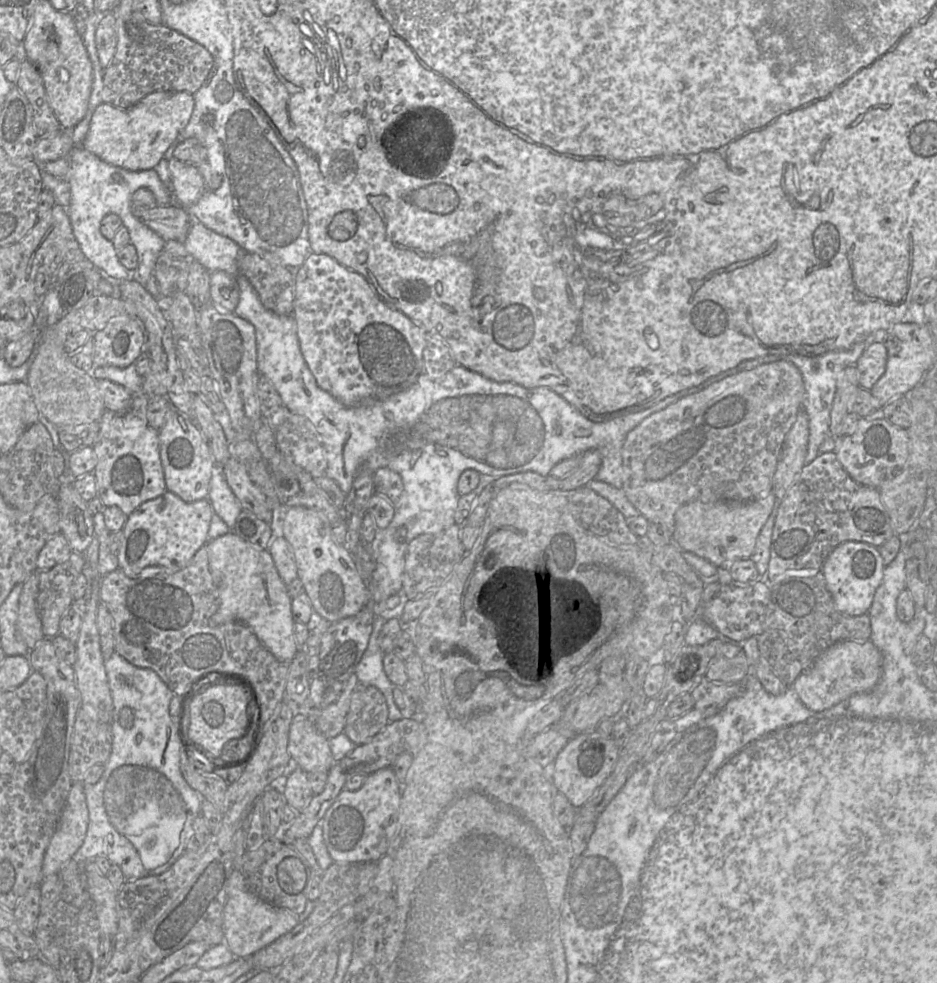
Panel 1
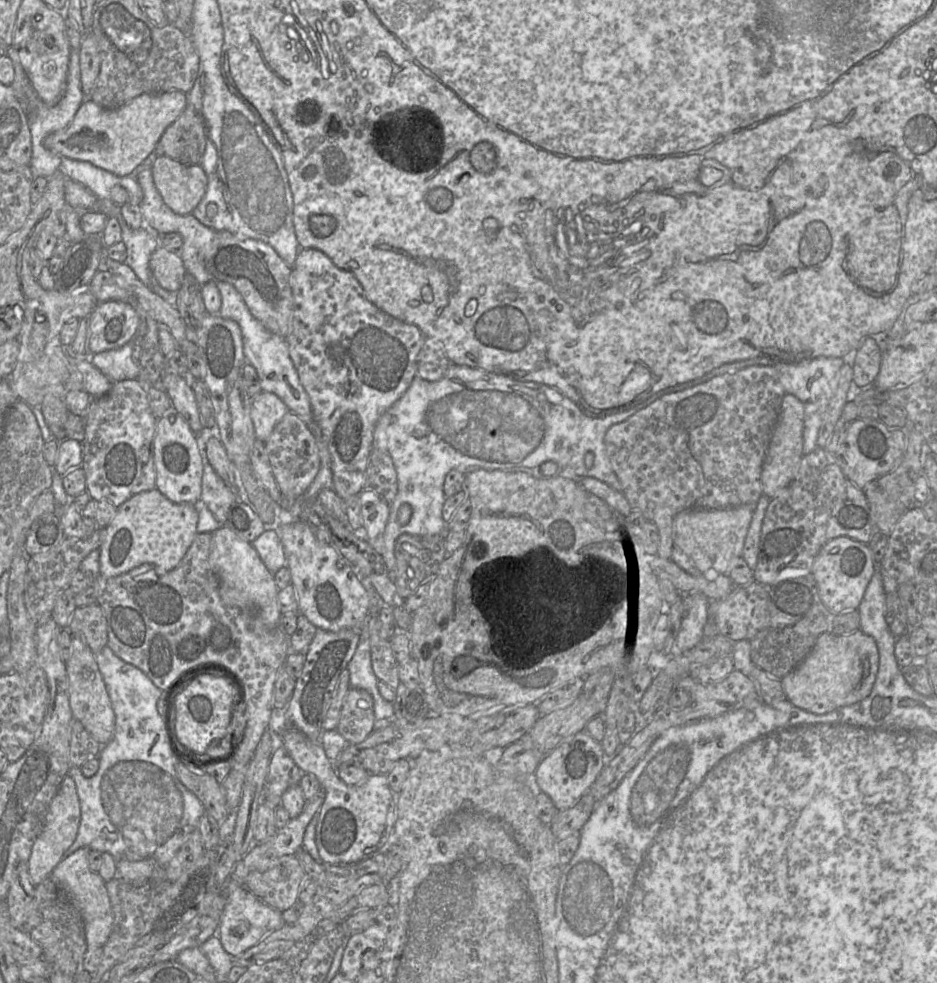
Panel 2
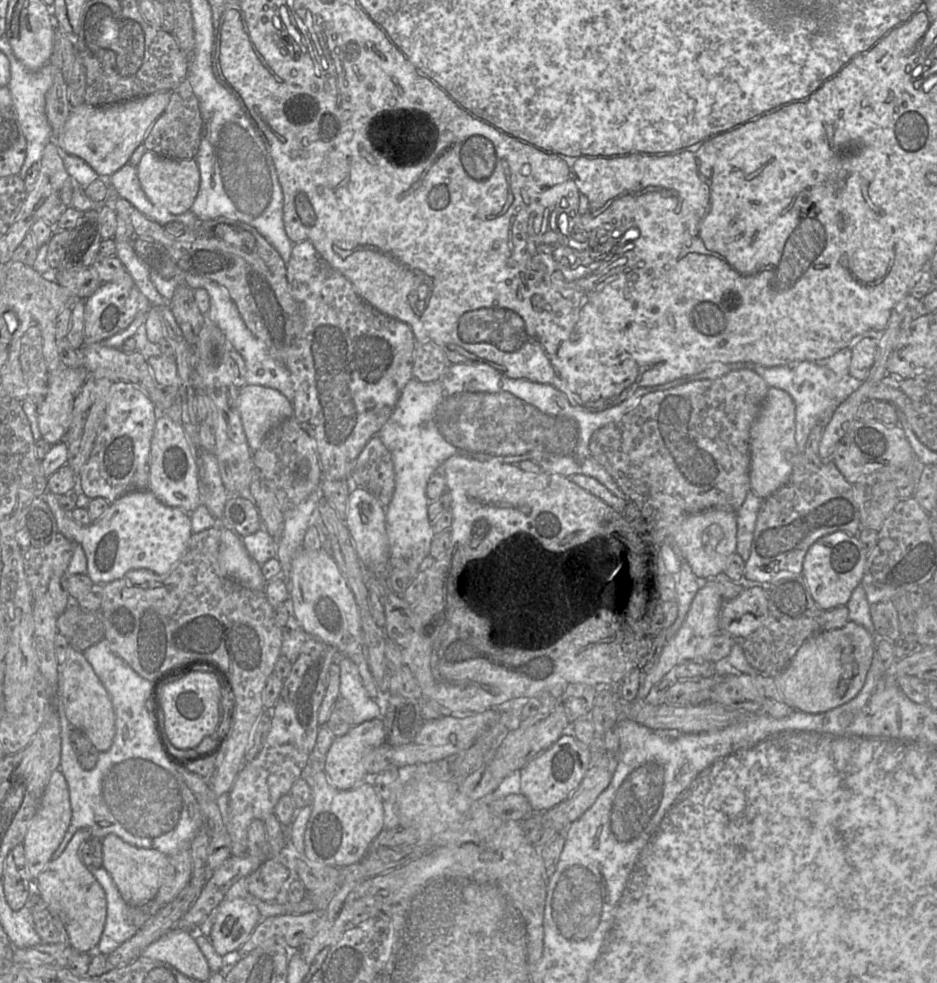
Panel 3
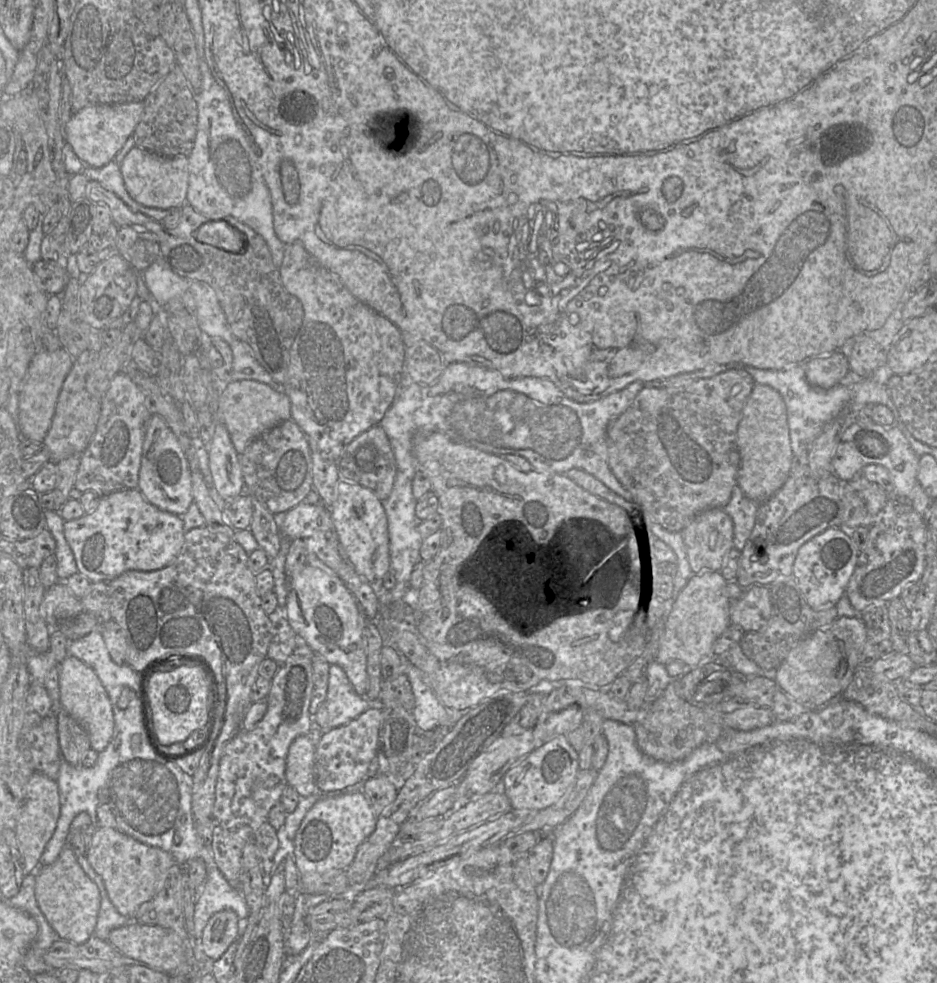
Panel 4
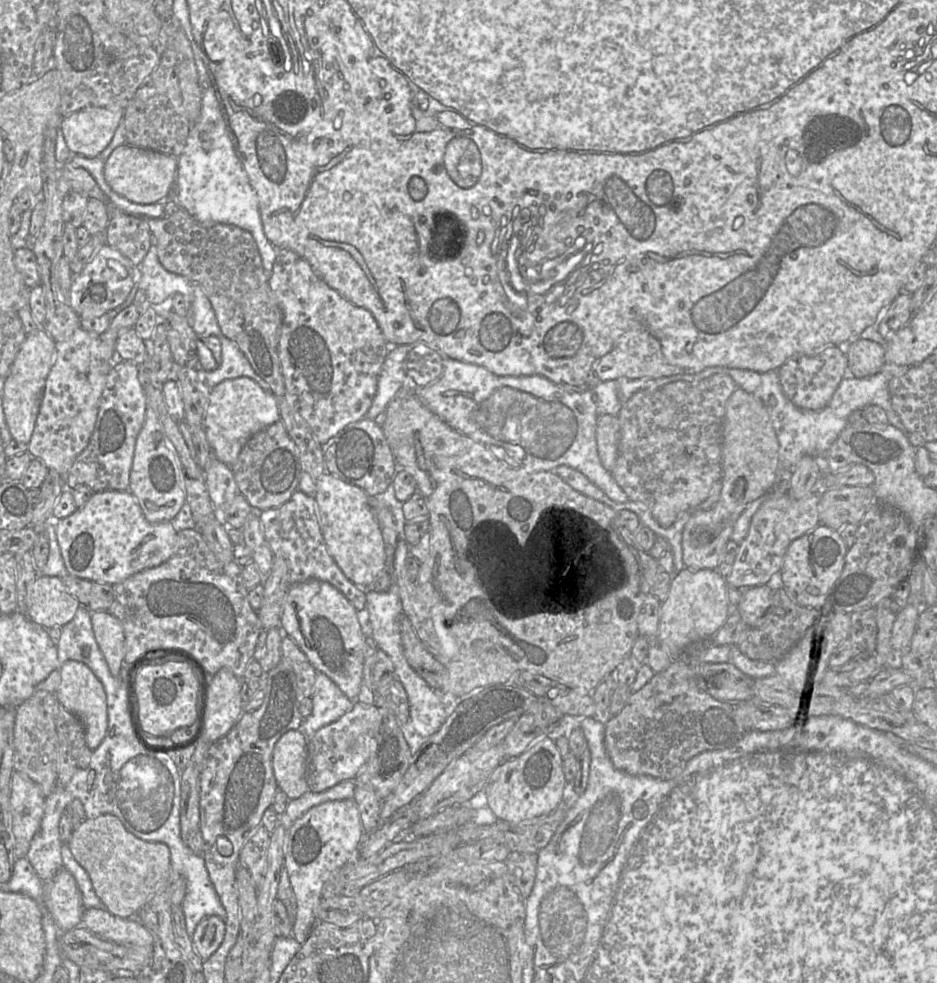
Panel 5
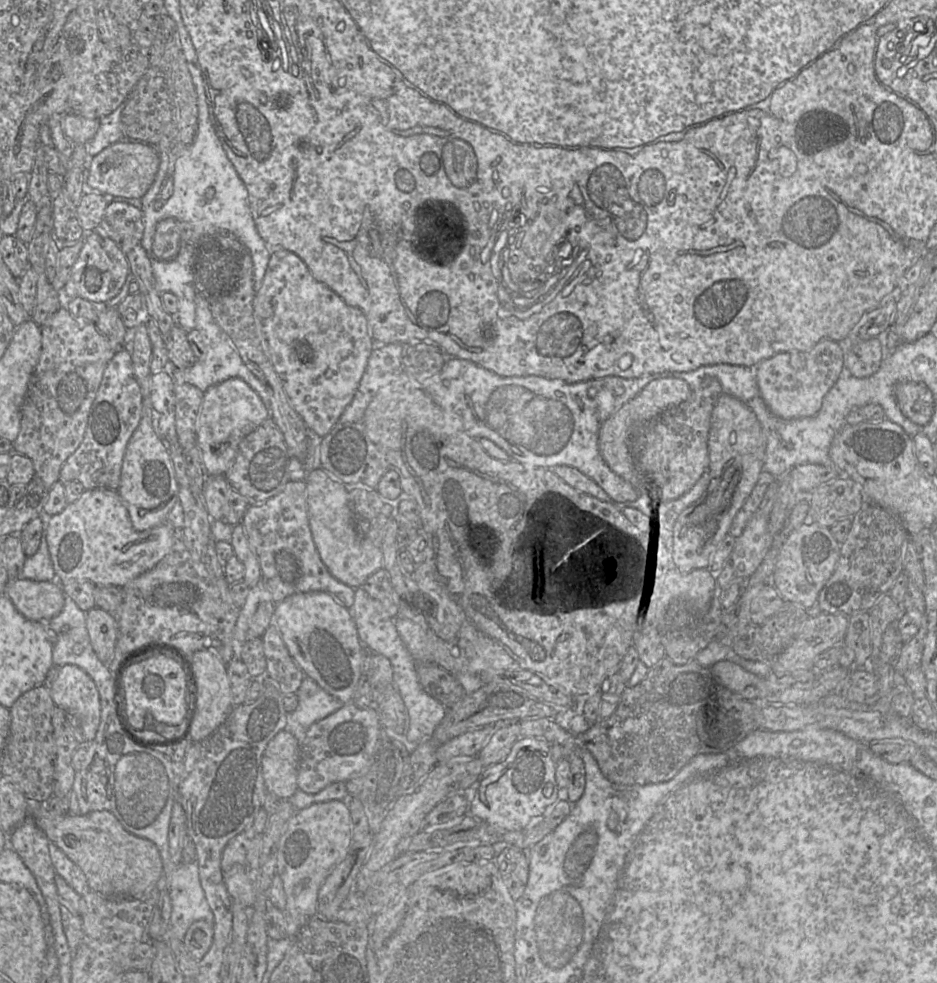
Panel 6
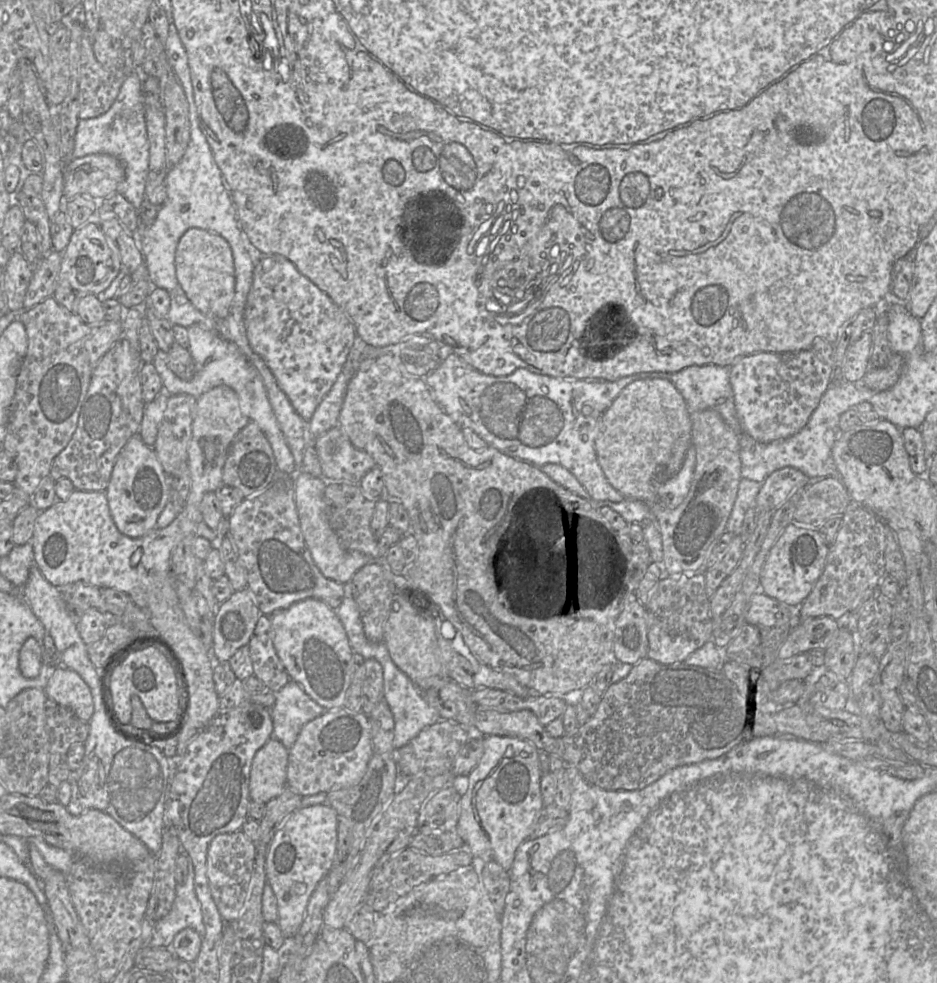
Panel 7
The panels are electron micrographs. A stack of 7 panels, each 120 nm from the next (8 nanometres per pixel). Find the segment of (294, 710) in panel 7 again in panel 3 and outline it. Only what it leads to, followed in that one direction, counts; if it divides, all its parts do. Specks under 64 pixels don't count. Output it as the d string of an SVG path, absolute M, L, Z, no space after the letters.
M347 657L339 660L338 665L340 668L340 697L346 699L353 709L353 726L375 718L381 718L381 709L368 695L357 665Z

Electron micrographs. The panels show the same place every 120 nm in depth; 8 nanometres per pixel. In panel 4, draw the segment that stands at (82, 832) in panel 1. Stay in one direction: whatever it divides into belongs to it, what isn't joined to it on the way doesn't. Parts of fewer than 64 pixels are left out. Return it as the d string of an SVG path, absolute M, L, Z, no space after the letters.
M35 772L26 784L25 801L14 828L24 875L38 872L40 857L55 832L59 816L60 797L57 780Z

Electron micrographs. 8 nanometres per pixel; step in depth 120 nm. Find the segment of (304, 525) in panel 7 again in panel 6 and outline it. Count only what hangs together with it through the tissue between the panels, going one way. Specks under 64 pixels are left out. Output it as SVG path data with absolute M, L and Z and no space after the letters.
M322 468L309 471L304 482L310 530L321 560L338 581L354 589L361 588L372 574L383 568L381 548L357 533L348 487L332 479Z

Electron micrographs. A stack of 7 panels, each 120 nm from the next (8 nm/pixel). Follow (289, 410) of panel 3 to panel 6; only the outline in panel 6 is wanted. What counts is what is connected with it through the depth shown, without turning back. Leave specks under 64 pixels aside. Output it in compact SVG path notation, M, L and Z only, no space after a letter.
M228 379L208 389L204 393L196 429L196 445L202 452L208 476L225 475L235 461L240 442L270 415L269 408L242 379Z

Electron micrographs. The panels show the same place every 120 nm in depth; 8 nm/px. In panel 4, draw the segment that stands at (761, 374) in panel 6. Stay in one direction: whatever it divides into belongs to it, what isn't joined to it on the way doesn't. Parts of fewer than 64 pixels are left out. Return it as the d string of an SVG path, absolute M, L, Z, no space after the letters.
M840 351L811 358L803 367L808 383L824 390L836 386L849 373L848 359Z

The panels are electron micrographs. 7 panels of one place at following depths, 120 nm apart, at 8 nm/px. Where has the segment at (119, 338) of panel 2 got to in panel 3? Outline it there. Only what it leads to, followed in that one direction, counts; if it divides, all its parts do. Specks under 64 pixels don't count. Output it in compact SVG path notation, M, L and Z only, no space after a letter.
M103 283L84 301L84 344L101 343L127 329L138 314L139 295L136 285Z

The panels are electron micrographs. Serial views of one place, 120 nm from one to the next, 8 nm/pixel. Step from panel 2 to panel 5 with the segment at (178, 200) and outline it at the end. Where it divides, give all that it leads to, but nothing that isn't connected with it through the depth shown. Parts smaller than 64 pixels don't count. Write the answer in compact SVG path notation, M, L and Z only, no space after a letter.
M129 144L118 146L105 161L104 178L111 189L137 204L153 204L166 200L175 185L177 157Z

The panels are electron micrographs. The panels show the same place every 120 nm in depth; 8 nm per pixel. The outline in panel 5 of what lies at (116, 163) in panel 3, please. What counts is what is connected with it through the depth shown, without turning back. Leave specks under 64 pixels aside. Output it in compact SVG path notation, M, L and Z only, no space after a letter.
M86 108L62 119L60 129L73 154L96 158L109 145L124 110Z

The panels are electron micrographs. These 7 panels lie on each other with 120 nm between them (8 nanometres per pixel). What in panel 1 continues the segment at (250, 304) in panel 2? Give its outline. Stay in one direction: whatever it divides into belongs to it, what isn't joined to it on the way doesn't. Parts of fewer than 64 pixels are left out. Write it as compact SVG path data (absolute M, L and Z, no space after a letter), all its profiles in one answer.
M246 252L238 262L239 275L248 279L263 306L277 315L293 315L294 271L270 254Z

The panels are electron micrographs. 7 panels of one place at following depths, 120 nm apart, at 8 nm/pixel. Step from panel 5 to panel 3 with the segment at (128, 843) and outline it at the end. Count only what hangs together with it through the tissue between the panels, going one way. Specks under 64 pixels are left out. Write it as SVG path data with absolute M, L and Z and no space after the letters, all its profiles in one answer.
M115 834L101 840L104 868L111 876L121 897L130 906L149 906L162 883L169 857L153 849L140 849L124 842Z

